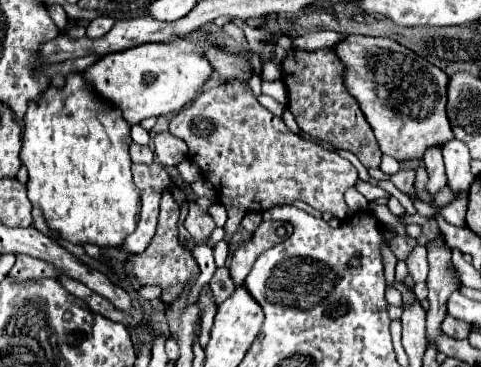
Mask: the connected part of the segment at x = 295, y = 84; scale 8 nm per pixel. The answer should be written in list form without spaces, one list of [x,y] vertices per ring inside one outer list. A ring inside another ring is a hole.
[[[293,49],[285,57],[281,69],[283,69],[283,83],[289,89],[289,109],[295,115],[295,121],[301,127],[301,131],[307,133],[309,137],[319,141],[325,139],[333,147],[351,151],[367,169],[379,167],[383,153],[357,101],[343,87],[343,65],[331,51],[333,49],[319,49],[319,51]],[[323,101],[333,101],[333,107],[329,111],[321,111]]]

